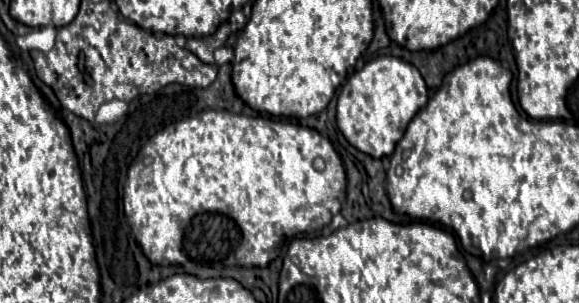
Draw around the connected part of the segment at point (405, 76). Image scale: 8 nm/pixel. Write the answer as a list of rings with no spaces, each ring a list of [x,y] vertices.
[[[383,55],[369,61],[361,71],[355,71],[343,85],[337,103],[337,125],[353,147],[381,159],[393,153],[407,123],[427,105],[427,99],[427,85],[417,67],[399,57]]]

